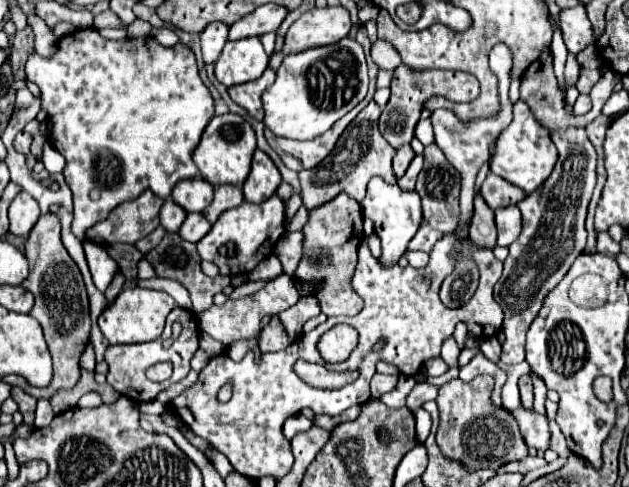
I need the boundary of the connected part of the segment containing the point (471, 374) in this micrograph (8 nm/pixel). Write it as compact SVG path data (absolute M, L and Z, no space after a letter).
M478 353L469 364L459 368L459 378L464 382L470 382L470 378L475 378L479 374L489 374L489 376L495 378L495 390L493 390L491 400L495 402L495 406L501 406L501 388L503 388L505 380L507 380L507 374L497 364L493 364L483 354Z

